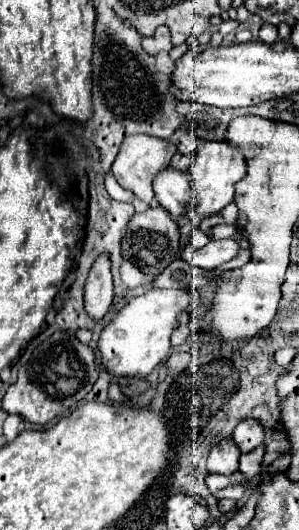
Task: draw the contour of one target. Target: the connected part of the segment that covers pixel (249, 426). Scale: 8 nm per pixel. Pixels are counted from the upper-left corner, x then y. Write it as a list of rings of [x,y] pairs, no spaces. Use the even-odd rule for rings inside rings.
[[[240,419],[236,429],[234,429],[234,443],[240,447],[242,453],[250,453],[252,451],[252,435],[256,435],[256,419]]]

